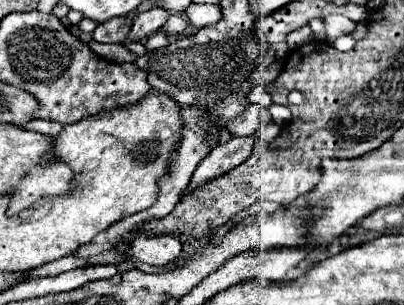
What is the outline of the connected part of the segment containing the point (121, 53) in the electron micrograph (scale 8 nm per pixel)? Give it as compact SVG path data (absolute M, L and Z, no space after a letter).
M89 40L89 48L99 54L105 60L113 60L113 62L133 62L137 58L137 54L133 54L129 48L125 48L123 44L99 44L95 40Z

